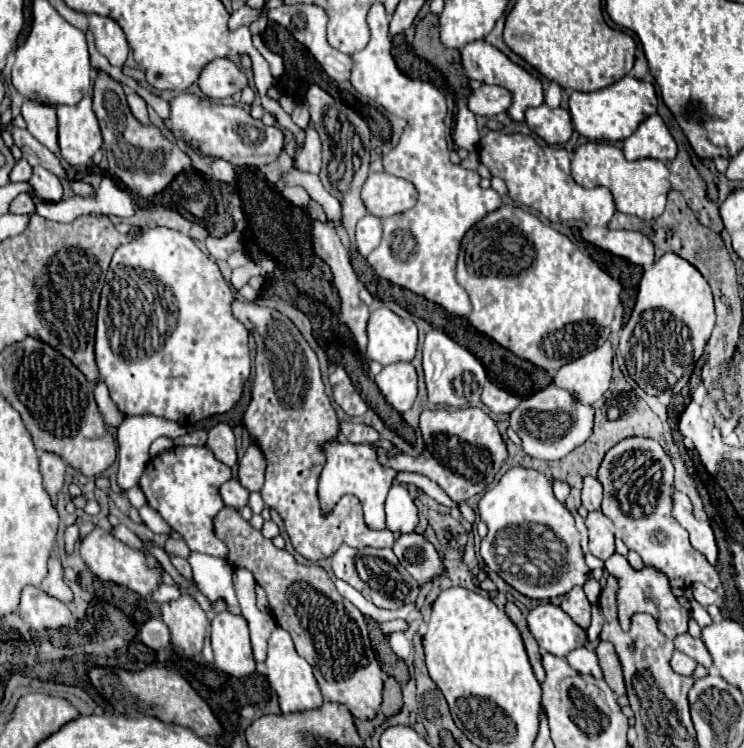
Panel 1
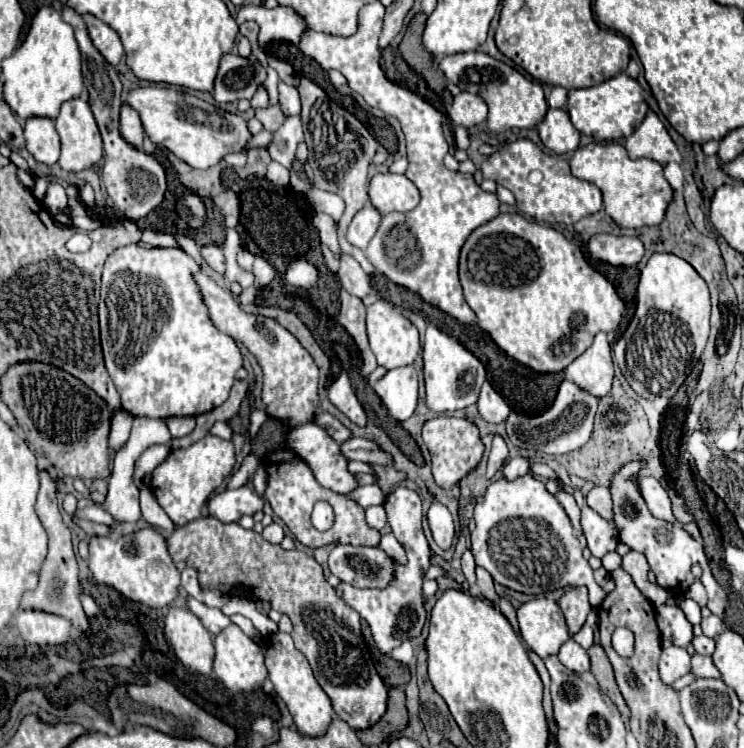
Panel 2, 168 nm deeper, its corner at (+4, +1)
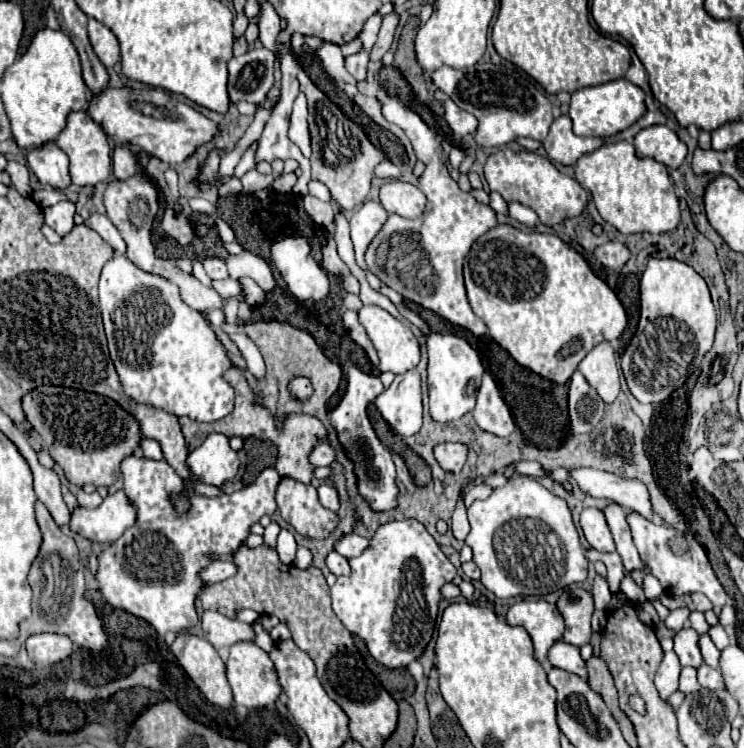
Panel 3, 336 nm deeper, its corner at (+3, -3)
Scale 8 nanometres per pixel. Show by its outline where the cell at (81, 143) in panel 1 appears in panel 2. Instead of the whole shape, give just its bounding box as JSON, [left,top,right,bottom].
[56,98,102,172]

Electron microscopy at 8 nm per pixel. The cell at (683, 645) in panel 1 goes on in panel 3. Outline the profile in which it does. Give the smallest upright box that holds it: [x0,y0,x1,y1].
[697,664,725,690]

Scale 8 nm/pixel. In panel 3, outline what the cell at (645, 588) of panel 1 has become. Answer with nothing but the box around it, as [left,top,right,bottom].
[675,628,703,668]

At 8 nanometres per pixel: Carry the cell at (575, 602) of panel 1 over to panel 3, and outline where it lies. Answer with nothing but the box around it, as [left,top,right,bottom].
[557,586,593,646]

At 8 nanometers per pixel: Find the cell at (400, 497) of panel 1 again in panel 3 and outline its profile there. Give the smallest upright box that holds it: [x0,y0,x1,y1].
[331,518,457,668]

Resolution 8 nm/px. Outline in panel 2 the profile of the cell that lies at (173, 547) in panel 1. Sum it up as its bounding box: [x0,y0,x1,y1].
[166,516,388,730]

